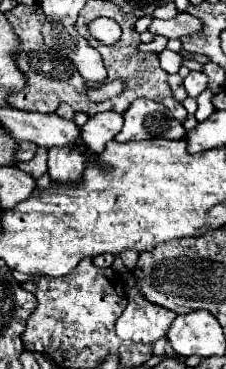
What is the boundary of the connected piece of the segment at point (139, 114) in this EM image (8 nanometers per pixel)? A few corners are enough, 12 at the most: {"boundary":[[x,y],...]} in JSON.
{"boundary":[[151,99],[123,113],[115,141],[183,139],[185,127]]}

